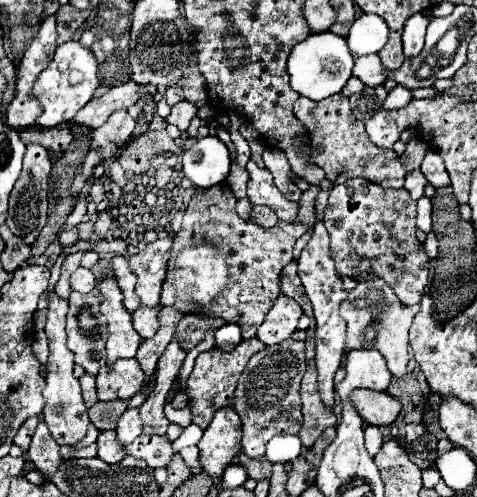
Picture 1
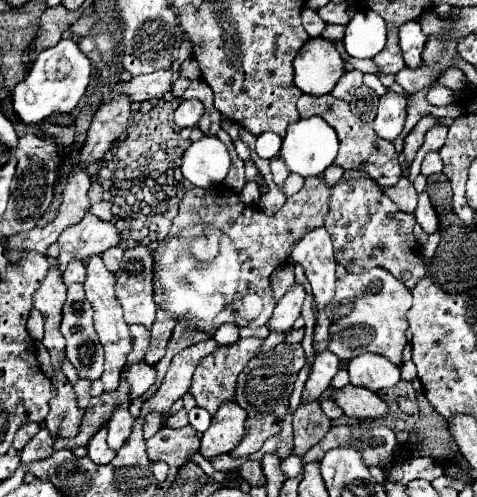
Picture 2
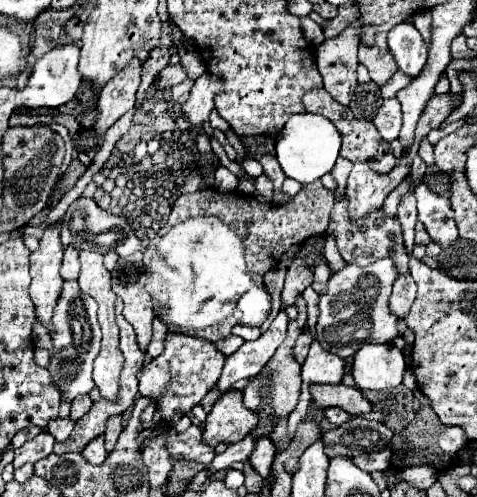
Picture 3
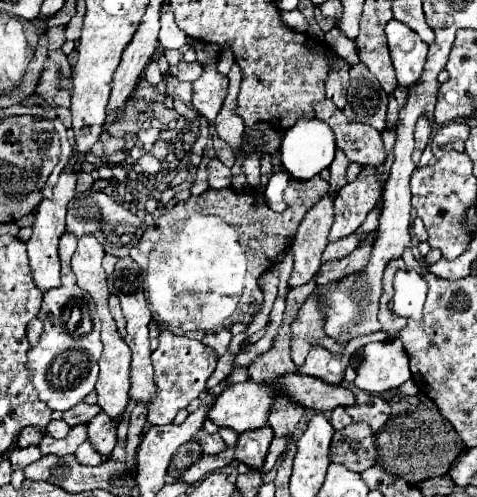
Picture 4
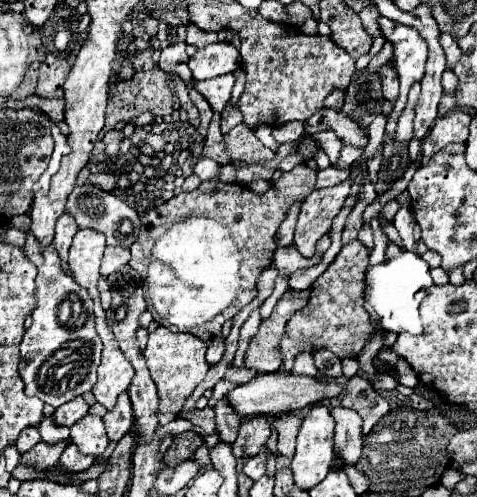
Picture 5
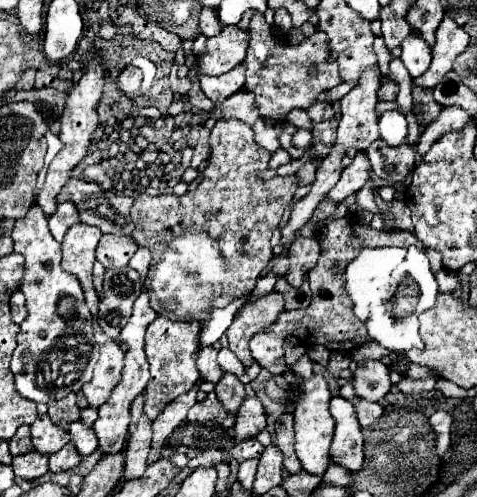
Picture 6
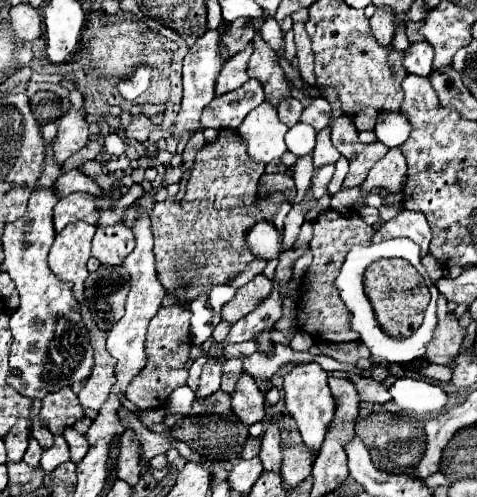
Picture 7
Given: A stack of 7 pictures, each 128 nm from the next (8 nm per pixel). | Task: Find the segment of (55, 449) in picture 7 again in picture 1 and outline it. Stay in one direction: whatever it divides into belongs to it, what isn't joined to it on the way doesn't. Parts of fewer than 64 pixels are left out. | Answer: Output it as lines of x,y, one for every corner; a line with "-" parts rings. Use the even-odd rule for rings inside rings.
114,430
100,432
96,444
98,444
98,458
108,462
108,464
116,464
126,456
124,448
116,442
116,432

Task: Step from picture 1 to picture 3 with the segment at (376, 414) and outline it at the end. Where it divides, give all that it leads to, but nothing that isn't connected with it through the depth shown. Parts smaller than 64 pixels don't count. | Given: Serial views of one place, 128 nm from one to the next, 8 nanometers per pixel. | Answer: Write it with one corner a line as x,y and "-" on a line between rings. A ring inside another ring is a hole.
312,384
310,394
312,394
314,406
320,410
338,406
338,408
344,408
352,416
370,412
370,402
362,396
362,392
358,388
348,388
344,384
336,384
336,386

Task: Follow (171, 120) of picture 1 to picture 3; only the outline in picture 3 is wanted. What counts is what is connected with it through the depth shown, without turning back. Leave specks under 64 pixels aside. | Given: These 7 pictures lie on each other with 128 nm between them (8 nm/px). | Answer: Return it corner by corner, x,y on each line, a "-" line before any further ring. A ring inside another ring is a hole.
204,72
200,78
194,80
190,98
182,104
182,112
192,124
208,122
210,112
214,110
214,96
220,86
224,86
224,82
212,72

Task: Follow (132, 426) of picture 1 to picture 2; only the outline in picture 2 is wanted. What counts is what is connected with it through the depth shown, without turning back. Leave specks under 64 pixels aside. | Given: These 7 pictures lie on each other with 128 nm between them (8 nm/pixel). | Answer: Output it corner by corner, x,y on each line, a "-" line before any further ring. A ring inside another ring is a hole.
120,408
114,412
112,420
108,422
108,446
112,450
118,450
126,442
126,438
132,432
132,424
134,424
134,418
130,416
128,410

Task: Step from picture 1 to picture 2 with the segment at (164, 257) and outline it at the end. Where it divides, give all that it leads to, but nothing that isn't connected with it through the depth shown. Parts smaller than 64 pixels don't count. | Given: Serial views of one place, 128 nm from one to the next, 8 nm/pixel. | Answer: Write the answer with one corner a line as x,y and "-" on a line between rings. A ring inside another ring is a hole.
146,246
128,248
120,262
120,272
116,272
116,296
124,308
124,320
136,322
144,328
150,328
156,314
156,304
152,298
152,254

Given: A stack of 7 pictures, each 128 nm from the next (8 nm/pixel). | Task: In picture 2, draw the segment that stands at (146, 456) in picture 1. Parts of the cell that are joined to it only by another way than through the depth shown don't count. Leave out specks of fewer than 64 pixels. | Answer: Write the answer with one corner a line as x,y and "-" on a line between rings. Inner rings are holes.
188,424
180,430
172,430
164,426
156,436
146,440
148,458
150,460
164,460
170,466
182,466
200,450
200,438
196,430

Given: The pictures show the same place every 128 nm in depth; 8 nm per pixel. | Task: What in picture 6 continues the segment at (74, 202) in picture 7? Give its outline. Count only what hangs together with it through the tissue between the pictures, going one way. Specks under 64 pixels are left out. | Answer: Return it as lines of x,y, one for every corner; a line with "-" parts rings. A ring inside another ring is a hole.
62,202
62,204
58,204
56,212
50,216
50,232
58,242
62,242
66,230
70,226
74,226
76,222
80,222
80,216
78,216
76,208
72,206
72,202

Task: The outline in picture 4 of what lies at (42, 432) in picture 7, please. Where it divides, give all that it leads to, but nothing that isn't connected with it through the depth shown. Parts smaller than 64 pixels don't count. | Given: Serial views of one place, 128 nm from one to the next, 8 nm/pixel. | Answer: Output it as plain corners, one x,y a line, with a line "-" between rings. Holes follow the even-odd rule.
52,420
46,426
46,434
52,438
64,438
64,436
68,436
68,432
70,432
70,426
64,420

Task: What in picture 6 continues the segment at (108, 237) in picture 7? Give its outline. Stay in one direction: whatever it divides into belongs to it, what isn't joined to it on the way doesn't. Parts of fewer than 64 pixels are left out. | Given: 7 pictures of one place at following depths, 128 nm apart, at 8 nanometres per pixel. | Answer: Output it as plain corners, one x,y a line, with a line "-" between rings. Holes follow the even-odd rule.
104,234
96,248
96,260
104,268
120,268
128,266
132,254
138,250
138,244
132,236
116,236

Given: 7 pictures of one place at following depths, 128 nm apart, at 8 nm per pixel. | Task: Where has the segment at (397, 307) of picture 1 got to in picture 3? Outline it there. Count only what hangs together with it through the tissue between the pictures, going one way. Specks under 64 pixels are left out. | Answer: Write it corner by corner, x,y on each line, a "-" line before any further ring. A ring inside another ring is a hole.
380,258
368,266
346,266
328,280
328,292
320,296
318,308
318,342
342,358
350,358
364,344
386,344
398,336
396,322
398,318
388,310
388,298
392,292
392,282
398,276
396,264
392,258

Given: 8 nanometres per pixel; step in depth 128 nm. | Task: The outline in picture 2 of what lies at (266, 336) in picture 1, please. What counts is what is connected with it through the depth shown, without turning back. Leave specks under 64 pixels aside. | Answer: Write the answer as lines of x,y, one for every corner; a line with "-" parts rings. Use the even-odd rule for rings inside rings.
294,284
284,296
282,300
276,304
274,308
274,314
268,322
268,330
272,332
284,332
284,330
290,330
294,320
300,316
300,308
302,308
302,302
306,298
306,290
302,284

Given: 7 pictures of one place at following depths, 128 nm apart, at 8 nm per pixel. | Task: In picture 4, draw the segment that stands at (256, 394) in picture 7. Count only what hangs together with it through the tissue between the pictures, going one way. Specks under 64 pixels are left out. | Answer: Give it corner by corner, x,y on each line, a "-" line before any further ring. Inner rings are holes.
270,426
252,430
252,432
242,432
238,436
238,444
234,448
234,458
238,462
244,462
250,468
258,470
264,464
264,458
266,458
272,438
274,438
274,434
272,434

